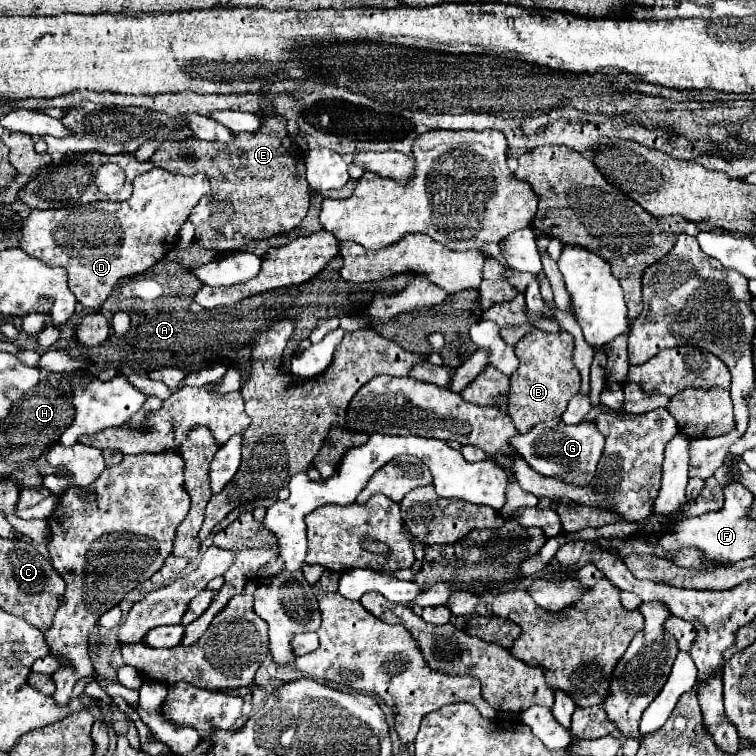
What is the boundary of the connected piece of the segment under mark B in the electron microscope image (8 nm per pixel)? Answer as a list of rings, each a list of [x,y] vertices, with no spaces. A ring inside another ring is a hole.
[[[539,329],[529,331],[517,345],[515,353],[521,359],[519,369],[511,377],[509,417],[519,433],[527,433],[533,425],[549,419],[559,419],[569,399],[579,391],[579,371],[573,363],[575,339],[567,331],[545,333]]]

